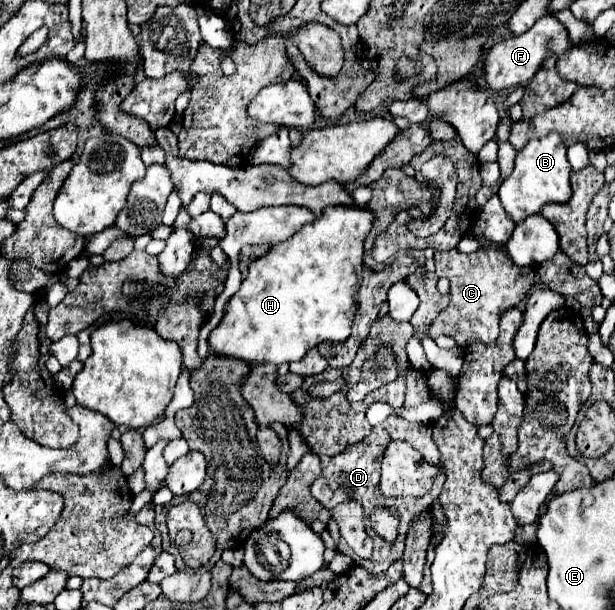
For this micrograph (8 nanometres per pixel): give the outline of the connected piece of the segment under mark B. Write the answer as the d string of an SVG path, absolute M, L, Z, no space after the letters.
M549 134L545 138L527 142L527 146L517 152L513 172L503 180L499 188L499 198L507 216L513 222L523 222L523 218L539 212L543 204L567 202L571 198L569 174L571 166L567 160L567 146L557 134Z

